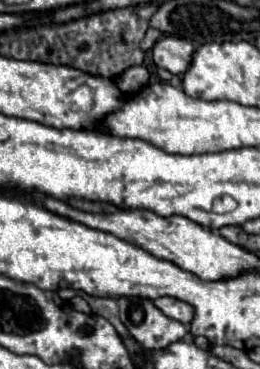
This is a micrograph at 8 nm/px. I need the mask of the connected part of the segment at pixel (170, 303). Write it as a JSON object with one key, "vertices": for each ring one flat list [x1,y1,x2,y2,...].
{"vertices":[[160,297,160,299,154,301,154,305,156,305,166,317,176,319,176,321,180,321,180,323,184,323,184,325,188,325,188,323,192,321,192,317,194,317,192,305,180,301,180,299,174,299,174,297]]}

